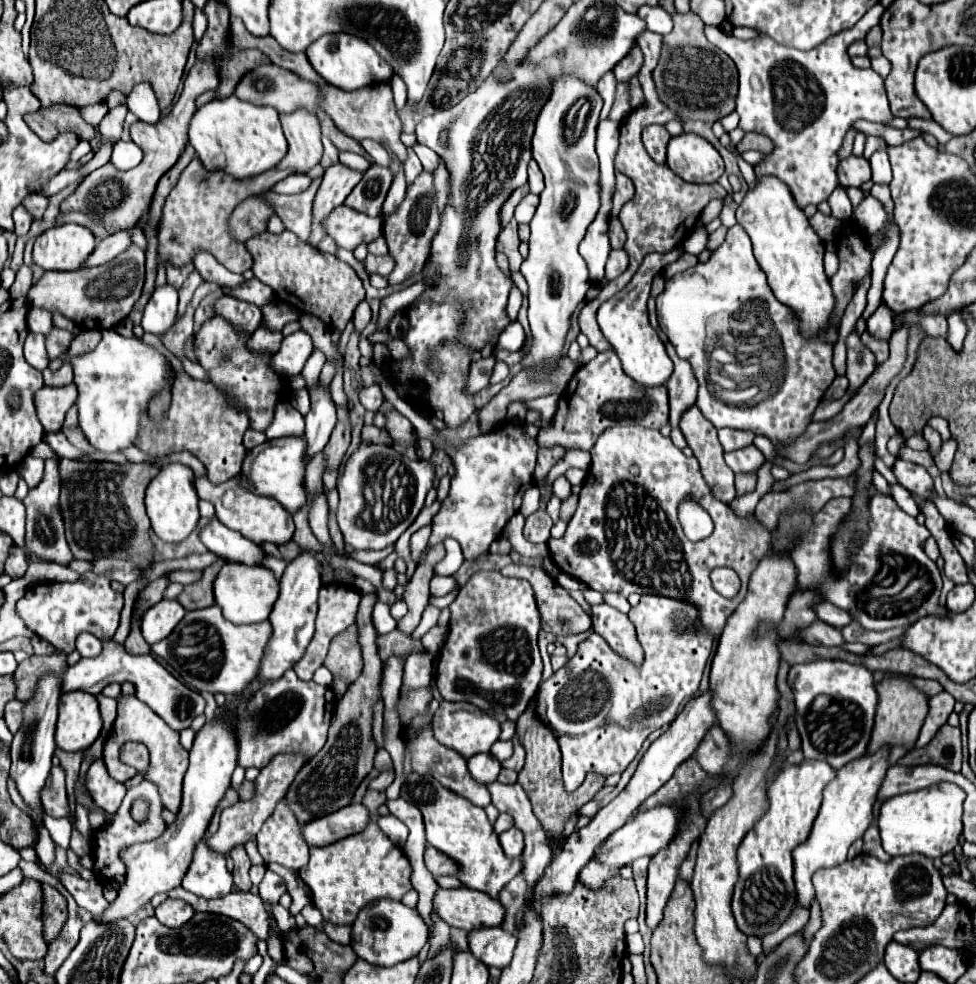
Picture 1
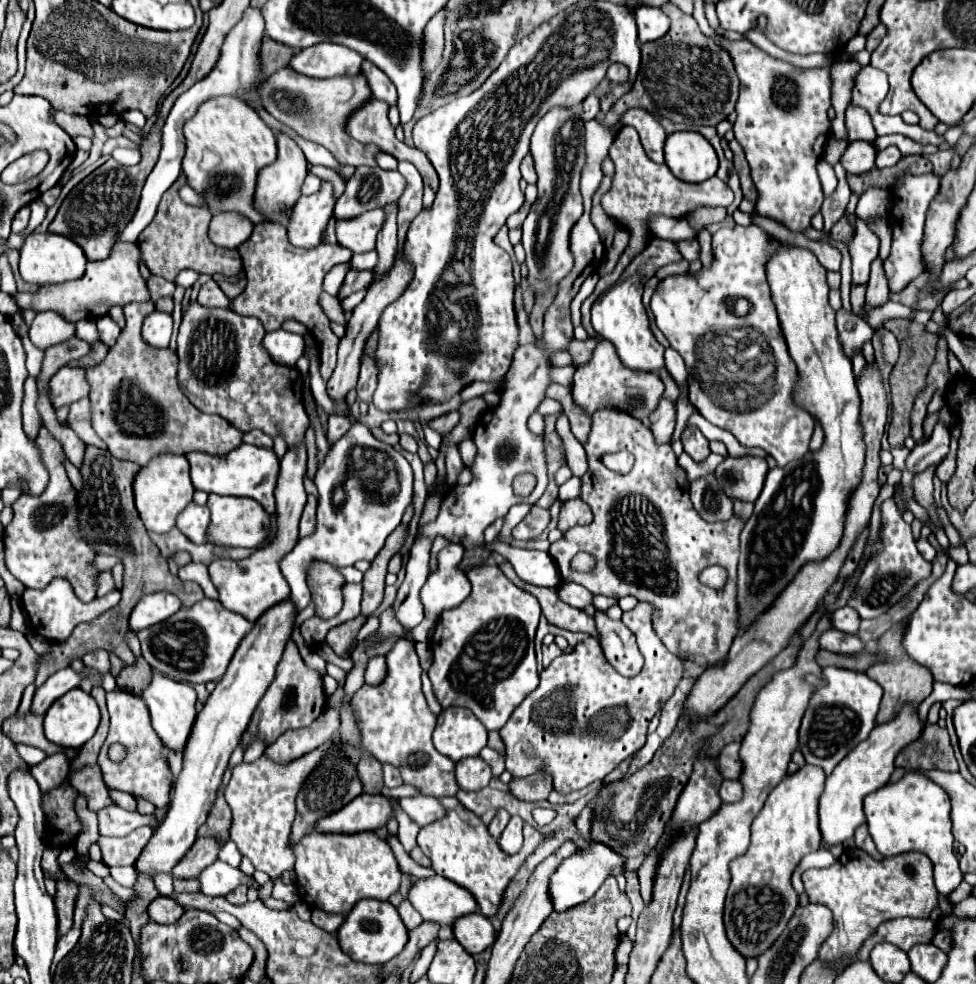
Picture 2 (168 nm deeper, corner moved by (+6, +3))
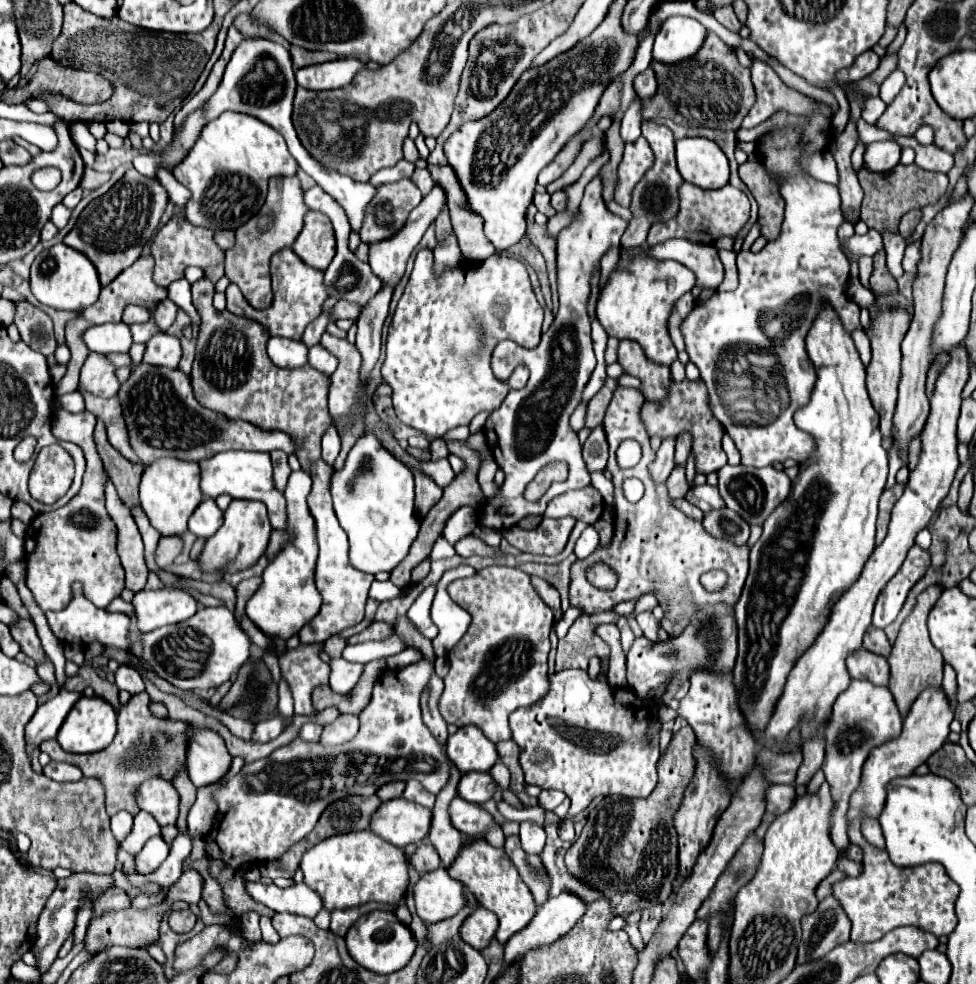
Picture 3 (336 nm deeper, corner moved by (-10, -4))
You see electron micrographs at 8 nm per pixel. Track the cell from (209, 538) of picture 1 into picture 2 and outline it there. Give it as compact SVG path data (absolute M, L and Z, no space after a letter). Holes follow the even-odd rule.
M190 503L178 517L176 527L196 545L208 543L208 527L210 527L210 513L208 507L200 507Z

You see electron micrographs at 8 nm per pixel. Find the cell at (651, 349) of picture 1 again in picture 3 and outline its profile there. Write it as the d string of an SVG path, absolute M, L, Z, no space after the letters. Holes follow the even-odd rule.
M648 254L636 256L632 264L618 260L598 296L596 318L608 336L616 336L618 340L634 340L644 348L650 360L670 366L678 354L668 334L668 318L680 294L692 290L694 284L696 276L674 260L656 260Z

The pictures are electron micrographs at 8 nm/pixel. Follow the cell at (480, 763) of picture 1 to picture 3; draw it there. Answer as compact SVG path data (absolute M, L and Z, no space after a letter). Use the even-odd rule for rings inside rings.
M468 772L460 778L460 784L458 784L458 796L474 804L488 802L494 790L496 790L496 782L486 772Z

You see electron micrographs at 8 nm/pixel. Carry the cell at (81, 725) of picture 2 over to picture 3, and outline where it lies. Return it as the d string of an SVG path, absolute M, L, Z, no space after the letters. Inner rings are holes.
M82 696L78 704L68 712L64 724L58 730L58 742L66 752L74 754L92 754L98 750L104 750L116 736L116 710L112 708L110 702L104 698L86 698Z

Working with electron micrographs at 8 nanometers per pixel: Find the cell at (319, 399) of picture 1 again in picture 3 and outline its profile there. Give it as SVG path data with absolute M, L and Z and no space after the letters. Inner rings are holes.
M292 472L288 486L286 486L286 500L288 500L288 534L292 536L290 544L268 564L262 574L262 586L246 604L248 618L272 638L288 640L300 632L300 628L310 622L322 604L322 596L314 584L314 566L318 558L318 544L316 544L316 528L314 518L308 510L306 496L310 494L312 478L306 472Z

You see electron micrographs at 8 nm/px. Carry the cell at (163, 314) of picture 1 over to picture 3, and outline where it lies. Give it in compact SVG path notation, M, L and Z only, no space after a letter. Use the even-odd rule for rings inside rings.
M158 334L146 344L144 362L152 366L164 366L164 368L176 368L182 356L180 340L170 334Z

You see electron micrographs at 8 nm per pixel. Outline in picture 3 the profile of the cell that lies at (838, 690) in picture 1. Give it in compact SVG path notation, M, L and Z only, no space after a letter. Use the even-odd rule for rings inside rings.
M852 680L852 684L836 698L832 706L832 720L826 730L826 760L824 774L830 784L830 794L834 800L834 810L830 814L830 838L838 850L844 850L850 842L846 836L848 828L848 806L850 796L856 792L862 776L862 766L874 746L880 746L902 732L902 716L896 708L894 696L884 686L874 686L872 682Z

